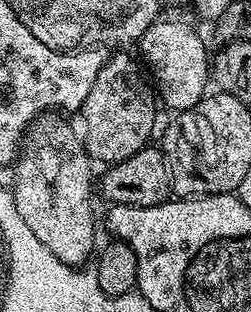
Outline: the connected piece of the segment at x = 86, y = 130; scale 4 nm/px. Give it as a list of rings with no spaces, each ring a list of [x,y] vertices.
[[[123,53],[112,54],[104,61],[103,68],[97,73],[97,79],[93,81],[93,87],[89,89],[89,95],[85,97],[81,108],[81,116],[83,115],[81,135],[85,140],[88,156],[96,164],[120,163],[125,161],[125,157],[133,157],[133,153],[137,153],[152,142],[156,92],[141,63],[131,55],[119,54]]]

